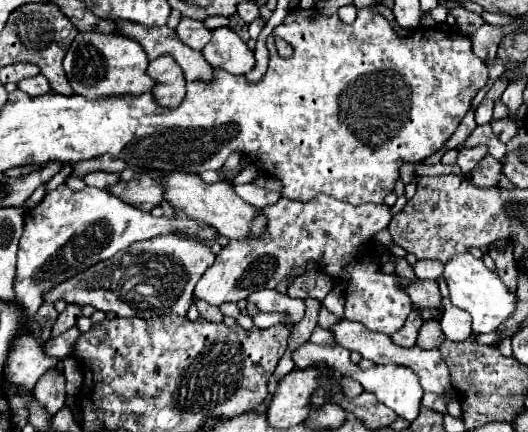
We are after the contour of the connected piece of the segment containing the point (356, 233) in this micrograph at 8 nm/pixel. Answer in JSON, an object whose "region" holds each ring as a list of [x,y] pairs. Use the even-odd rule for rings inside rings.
{"region":[[[318,194],[306,204],[280,198],[276,204],[262,208],[260,214],[266,216],[264,234],[260,238],[230,240],[226,246],[222,246],[222,250],[216,254],[216,262],[196,284],[194,298],[202,298],[212,306],[238,302],[256,290],[274,290],[284,280],[292,284],[296,280],[294,270],[308,272],[308,264],[314,262],[318,272],[334,280],[346,280],[344,318],[360,322],[368,330],[388,336],[404,326],[410,310],[414,308],[412,300],[400,286],[398,276],[384,274],[368,248],[364,248],[380,230],[388,228],[392,220],[390,206],[352,206],[326,194]]]}

